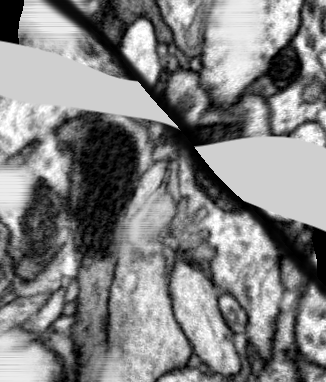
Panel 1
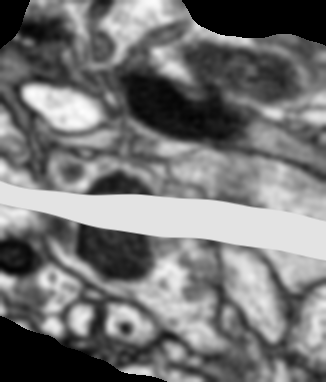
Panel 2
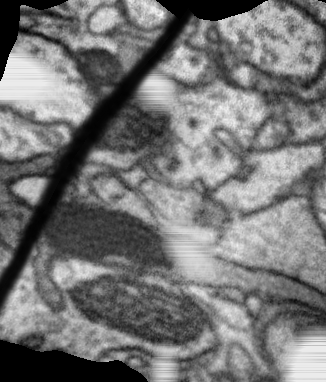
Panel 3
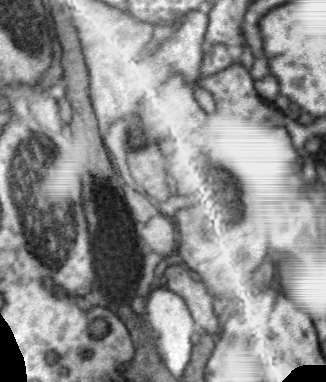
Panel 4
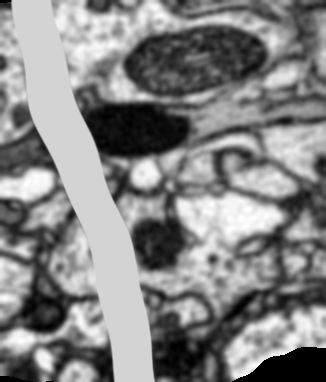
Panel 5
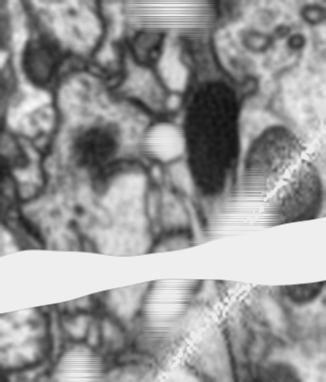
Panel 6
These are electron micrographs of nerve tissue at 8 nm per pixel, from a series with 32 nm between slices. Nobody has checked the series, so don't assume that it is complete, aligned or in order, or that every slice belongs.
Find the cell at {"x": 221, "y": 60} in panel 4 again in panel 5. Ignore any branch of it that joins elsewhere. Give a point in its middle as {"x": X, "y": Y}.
{"x": 294, "y": 261}

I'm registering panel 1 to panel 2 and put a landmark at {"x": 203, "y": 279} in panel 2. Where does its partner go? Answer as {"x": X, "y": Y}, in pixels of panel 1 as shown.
{"x": 212, "y": 260}

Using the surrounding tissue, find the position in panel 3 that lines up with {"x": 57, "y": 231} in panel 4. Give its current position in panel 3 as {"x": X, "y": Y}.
{"x": 110, "y": 292}

